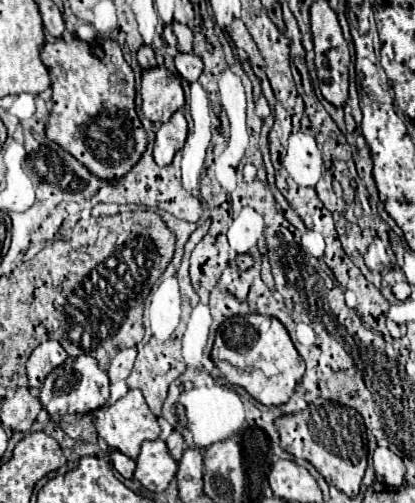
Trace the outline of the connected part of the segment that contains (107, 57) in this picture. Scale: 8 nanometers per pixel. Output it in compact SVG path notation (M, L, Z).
M57 39L55 43L45 43L45 47L41 49L41 59L49 67L53 89L53 109L45 127L47 137L65 151L69 151L99 179L113 181L125 177L133 169L133 163L137 163L137 159L141 159L141 155L145 153L147 135L135 113L133 71L123 59L119 43L113 39L99 39L93 47L83 45L79 39L73 39L71 43L67 43L65 39Z

